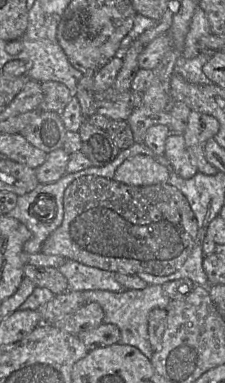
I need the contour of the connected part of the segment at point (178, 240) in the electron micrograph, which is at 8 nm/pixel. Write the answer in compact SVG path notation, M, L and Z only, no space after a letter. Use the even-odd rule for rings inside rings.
M88 175L74 180L66 188L63 222L45 239L40 252L113 274L144 272L163 277L183 266L197 234L197 220L188 200L168 182L130 186Z

